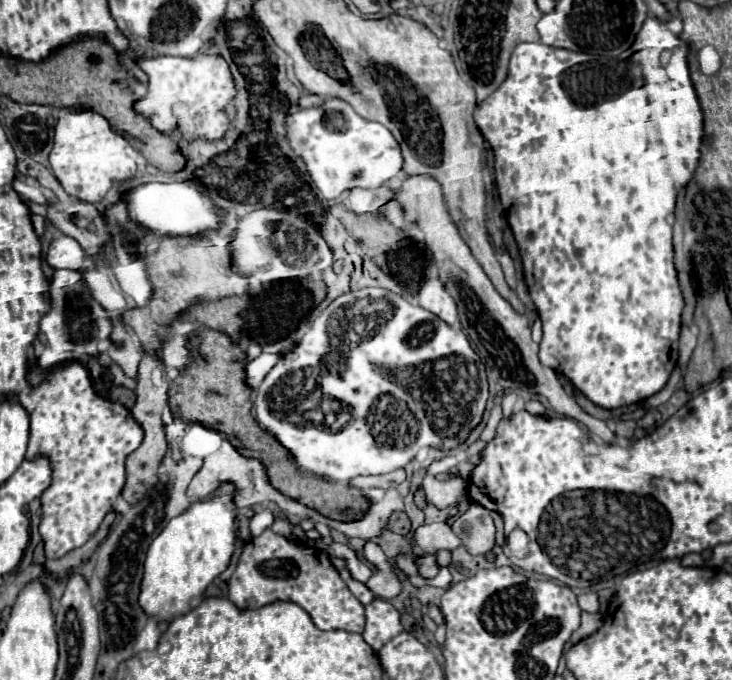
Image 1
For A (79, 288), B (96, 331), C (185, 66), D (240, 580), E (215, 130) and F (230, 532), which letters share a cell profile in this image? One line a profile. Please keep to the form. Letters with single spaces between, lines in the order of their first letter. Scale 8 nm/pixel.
A B
C E
D
F

